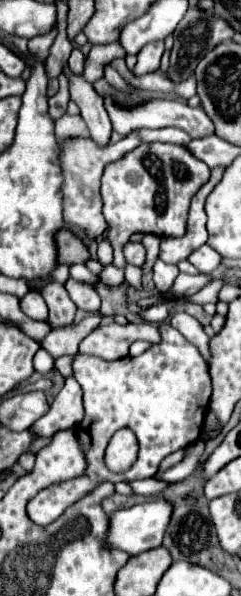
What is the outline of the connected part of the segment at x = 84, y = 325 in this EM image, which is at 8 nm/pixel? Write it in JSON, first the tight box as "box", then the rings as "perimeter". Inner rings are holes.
{"box":[41,316,101,358],"perimeter":[[[87,316],[77,324],[65,328],[53,328],[41,342],[41,346],[53,356],[59,358],[63,354],[75,354],[79,342],[99,326],[101,316]]]}

